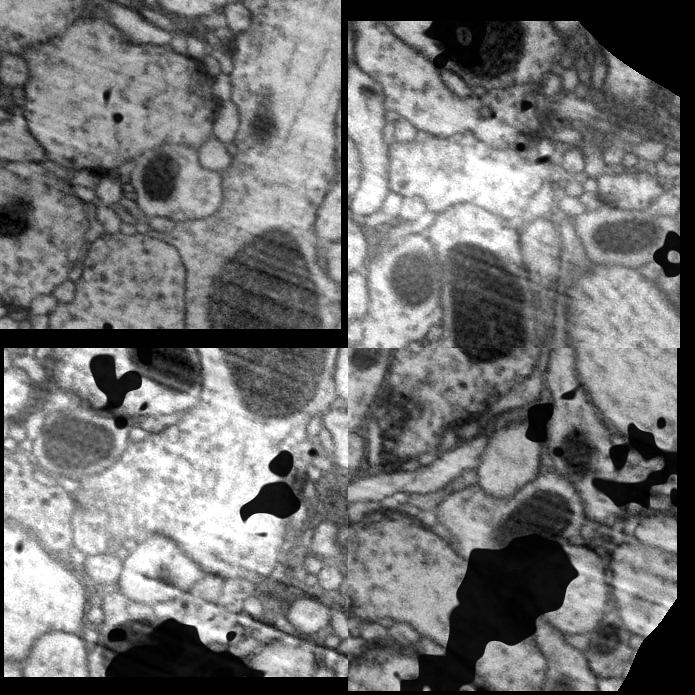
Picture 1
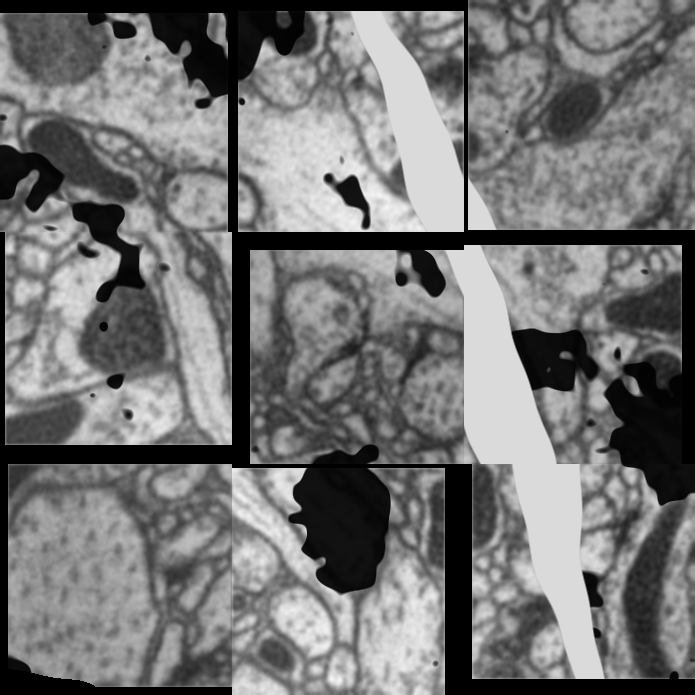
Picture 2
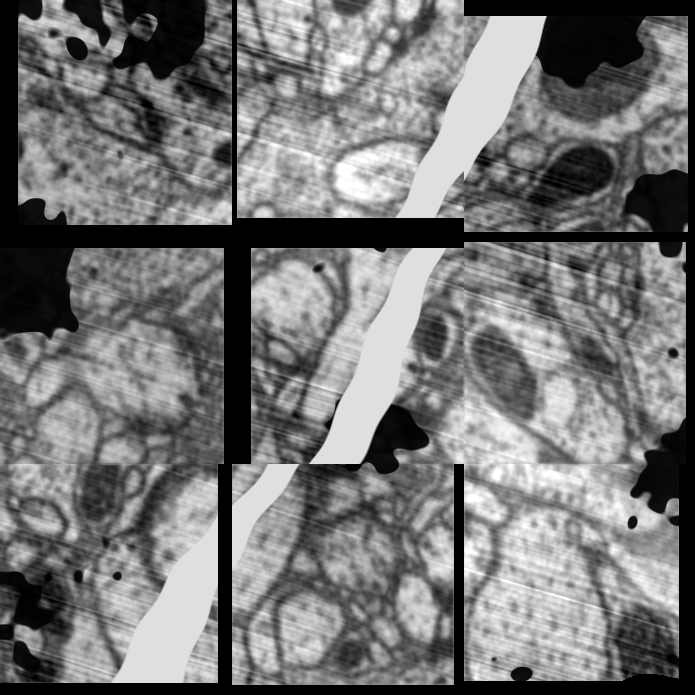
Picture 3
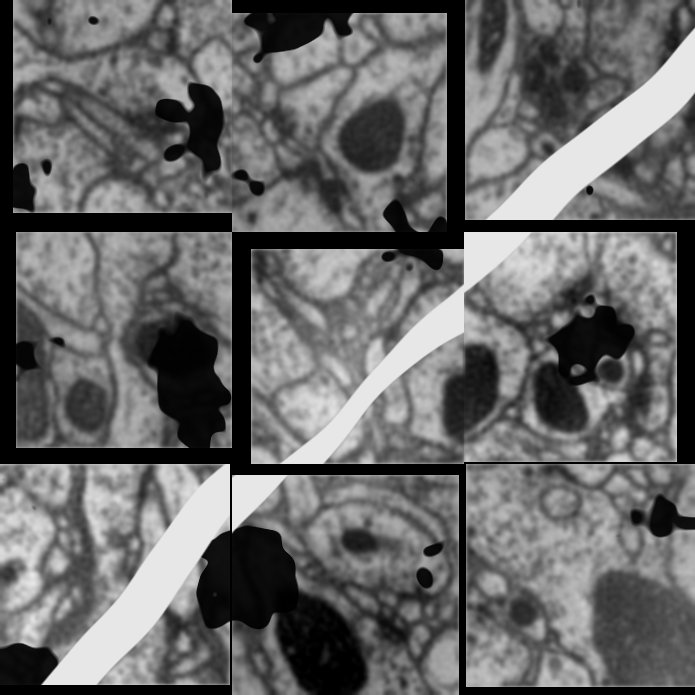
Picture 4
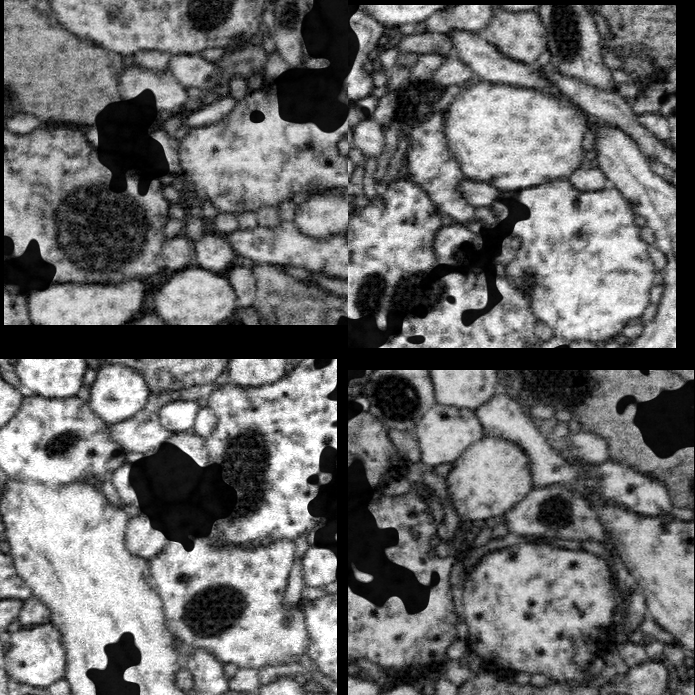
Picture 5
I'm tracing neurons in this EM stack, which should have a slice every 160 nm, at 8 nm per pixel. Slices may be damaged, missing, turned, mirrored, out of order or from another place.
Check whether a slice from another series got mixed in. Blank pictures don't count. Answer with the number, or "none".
5

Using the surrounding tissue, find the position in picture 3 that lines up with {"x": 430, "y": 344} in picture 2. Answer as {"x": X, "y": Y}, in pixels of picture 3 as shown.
{"x": 159, "y": 329}

